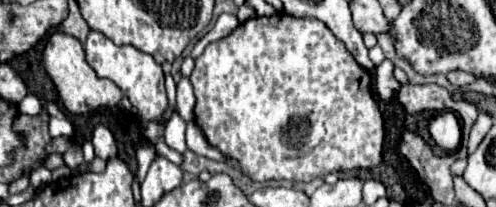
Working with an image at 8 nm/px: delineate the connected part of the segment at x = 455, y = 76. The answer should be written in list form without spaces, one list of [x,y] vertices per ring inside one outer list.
[[[449,72],[447,78],[449,78],[451,84],[457,84],[457,86],[463,86],[463,84],[471,84],[471,82],[475,82],[475,76],[473,76],[473,74],[467,74],[467,72]]]

